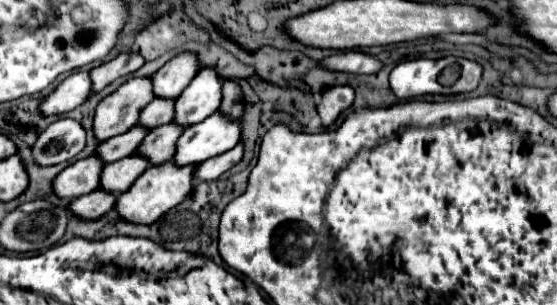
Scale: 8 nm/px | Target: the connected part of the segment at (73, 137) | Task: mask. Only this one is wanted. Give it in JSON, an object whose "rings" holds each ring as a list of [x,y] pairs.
{"rings":[[[57,120],[37,136],[33,160],[37,166],[55,166],[75,158],[85,148],[85,130],[75,120]]]}

